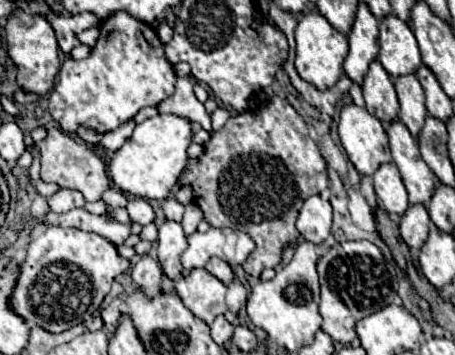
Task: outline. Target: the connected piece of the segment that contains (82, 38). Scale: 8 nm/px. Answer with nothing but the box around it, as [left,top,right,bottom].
[77,26,99,47]

